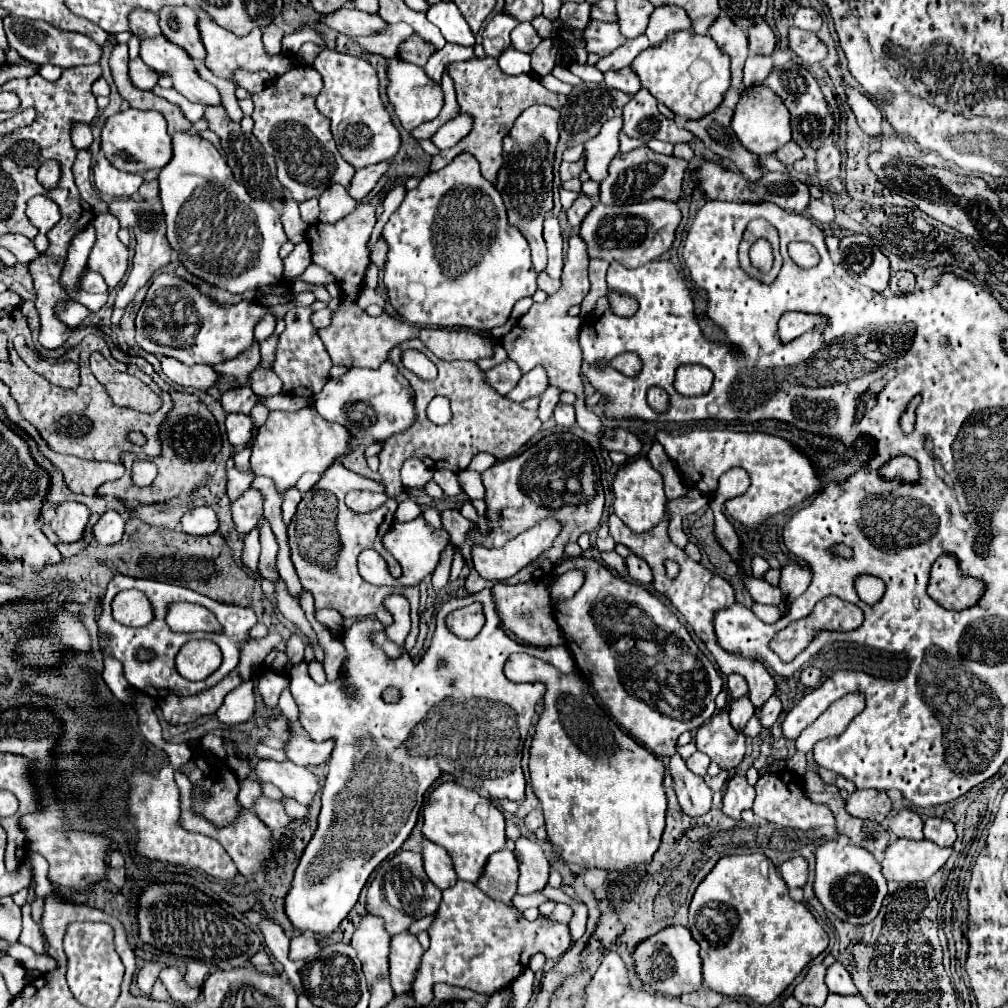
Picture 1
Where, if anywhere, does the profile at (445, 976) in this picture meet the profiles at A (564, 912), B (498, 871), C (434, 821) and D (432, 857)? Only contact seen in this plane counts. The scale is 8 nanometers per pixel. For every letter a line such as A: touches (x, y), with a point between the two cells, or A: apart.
A: touches (556, 920)
B: touches (490, 896)
C: touches (467, 880)
D: touches (451, 885)

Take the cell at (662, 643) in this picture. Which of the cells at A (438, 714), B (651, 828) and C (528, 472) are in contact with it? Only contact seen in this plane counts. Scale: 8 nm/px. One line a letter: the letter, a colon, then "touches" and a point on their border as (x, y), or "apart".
A: touches (571, 657)
B: touches (613, 717)
C: touches (557, 564)

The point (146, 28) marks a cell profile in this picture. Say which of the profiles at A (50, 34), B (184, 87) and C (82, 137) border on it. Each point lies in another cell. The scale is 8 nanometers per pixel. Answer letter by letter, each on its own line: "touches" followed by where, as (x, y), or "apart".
A: apart
B: touches (150, 37)
C: apart

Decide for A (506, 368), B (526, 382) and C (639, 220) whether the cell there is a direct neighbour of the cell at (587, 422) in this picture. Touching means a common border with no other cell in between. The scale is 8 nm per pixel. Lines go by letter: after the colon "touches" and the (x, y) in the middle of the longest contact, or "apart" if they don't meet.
A: touches (517, 364)
B: touches (545, 370)
C: touches (584, 242)

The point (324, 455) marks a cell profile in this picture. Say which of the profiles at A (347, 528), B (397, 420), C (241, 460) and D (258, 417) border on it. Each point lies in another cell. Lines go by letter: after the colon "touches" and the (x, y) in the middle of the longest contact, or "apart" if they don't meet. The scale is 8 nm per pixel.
A: touches (329, 465)
B: touches (332, 421)
C: touches (249, 460)
D: touches (259, 429)

